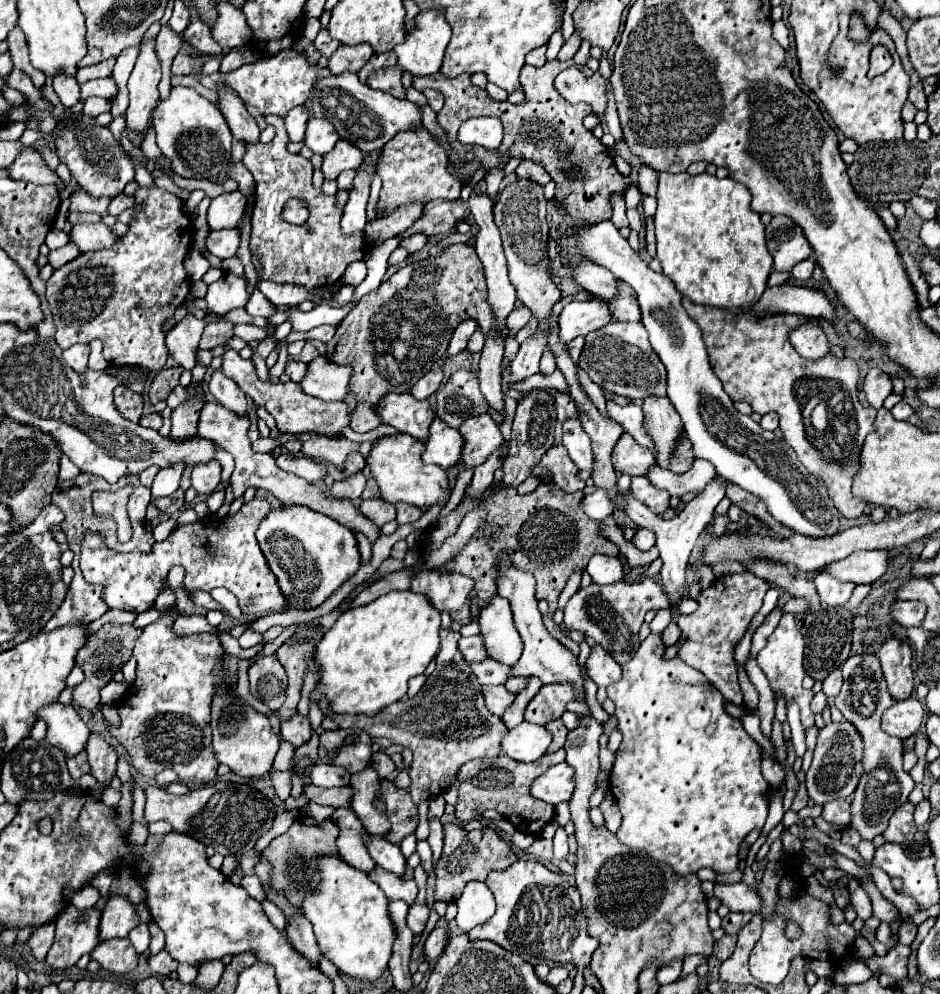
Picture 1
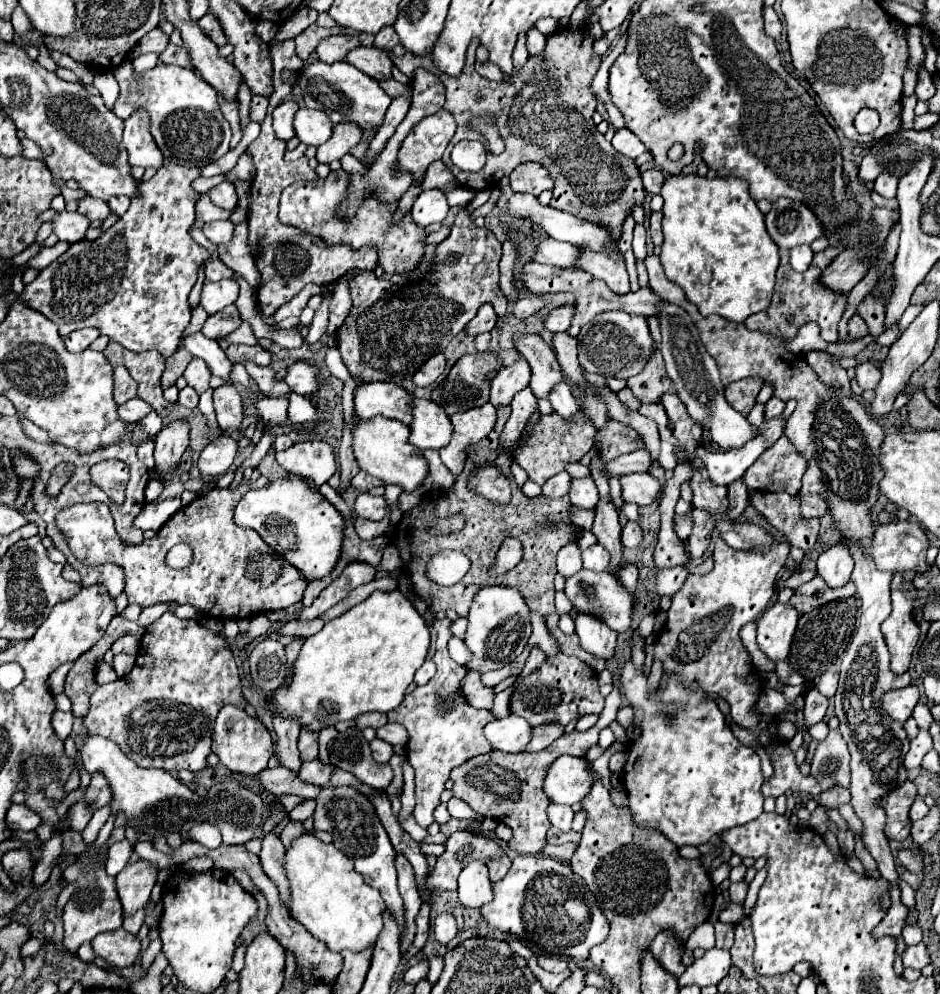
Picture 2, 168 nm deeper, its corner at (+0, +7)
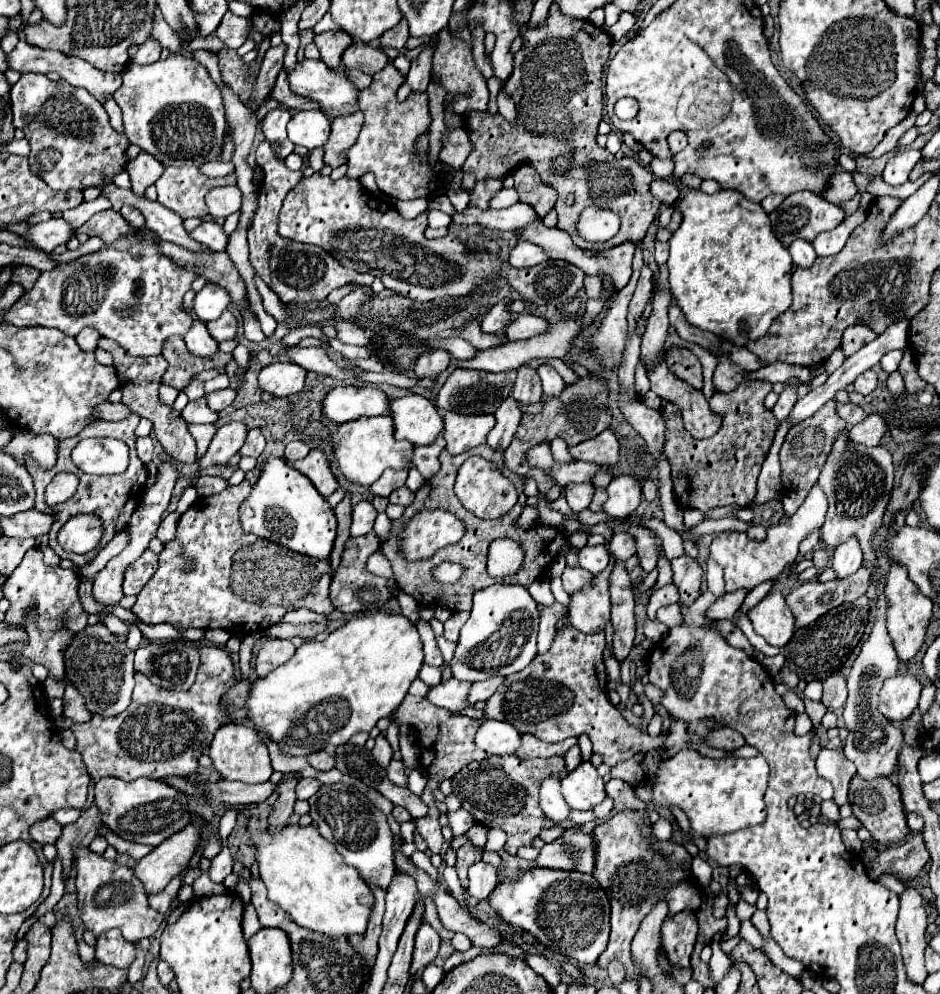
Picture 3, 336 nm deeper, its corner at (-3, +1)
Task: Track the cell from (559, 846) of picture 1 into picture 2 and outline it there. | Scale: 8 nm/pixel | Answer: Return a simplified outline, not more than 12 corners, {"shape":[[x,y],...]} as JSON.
{"shape":[[549,803],[547,817],[553,827],[571,831],[573,809]]}

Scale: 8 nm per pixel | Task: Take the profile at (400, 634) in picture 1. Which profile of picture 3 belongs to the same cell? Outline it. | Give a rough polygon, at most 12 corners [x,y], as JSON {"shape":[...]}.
{"shape":[[354,617],[252,683],[254,727],[308,755],[390,717],[424,653]]}

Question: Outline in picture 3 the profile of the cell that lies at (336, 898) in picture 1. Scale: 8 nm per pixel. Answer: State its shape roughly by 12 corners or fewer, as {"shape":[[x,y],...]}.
{"shape":[[316,827],[256,833],[268,899],[332,939],[374,895]]}

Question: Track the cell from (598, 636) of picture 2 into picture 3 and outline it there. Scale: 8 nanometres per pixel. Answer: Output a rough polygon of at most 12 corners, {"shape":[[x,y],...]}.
{"shape":[[606,571],[572,595],[570,623],[582,633],[606,631]]}

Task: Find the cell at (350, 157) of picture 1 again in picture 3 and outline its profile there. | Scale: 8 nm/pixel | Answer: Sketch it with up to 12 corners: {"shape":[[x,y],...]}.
{"shape":[[352,113],[332,121],[324,145],[324,163],[346,163],[344,151],[356,143],[364,115]]}

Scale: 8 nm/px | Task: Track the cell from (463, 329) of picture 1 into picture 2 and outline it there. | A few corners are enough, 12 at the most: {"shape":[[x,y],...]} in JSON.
{"shape":[[485,303],[475,319],[467,323],[469,335],[479,335],[495,327],[497,315]]}

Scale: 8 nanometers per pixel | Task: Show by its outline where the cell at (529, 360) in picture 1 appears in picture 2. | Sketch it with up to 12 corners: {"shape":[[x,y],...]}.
{"shape":[[525,359],[499,371],[491,381],[491,405],[511,405],[513,395],[529,385]]}

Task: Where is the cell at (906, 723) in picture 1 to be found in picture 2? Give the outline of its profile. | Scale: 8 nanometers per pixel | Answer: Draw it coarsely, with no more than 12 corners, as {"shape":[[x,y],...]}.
{"shape":[[891,689],[883,707],[899,723],[911,717],[919,689]]}

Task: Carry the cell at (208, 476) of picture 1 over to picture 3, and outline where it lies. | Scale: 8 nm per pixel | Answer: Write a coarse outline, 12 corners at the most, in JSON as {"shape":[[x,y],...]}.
{"shape":[[242,423],[222,425],[197,472],[226,467],[244,445],[248,429]]}

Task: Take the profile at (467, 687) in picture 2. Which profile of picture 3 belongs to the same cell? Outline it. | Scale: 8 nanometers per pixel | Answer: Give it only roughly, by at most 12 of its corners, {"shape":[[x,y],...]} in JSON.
{"shape":[[450,679],[430,687],[428,699],[448,711],[470,707],[472,683]]}

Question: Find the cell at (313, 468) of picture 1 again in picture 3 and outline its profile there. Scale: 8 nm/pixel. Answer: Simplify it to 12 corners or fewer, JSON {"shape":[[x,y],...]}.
{"shape":[[310,449],[292,467],[306,475],[322,497],[338,489],[328,455]]}

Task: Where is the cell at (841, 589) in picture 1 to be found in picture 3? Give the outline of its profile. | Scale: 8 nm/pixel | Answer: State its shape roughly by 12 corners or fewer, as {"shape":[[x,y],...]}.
{"shape":[[856,539],[834,549],[832,569],[838,579],[862,565]]}

